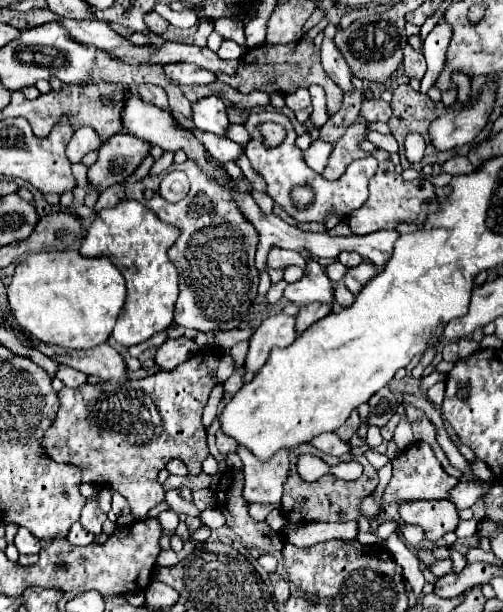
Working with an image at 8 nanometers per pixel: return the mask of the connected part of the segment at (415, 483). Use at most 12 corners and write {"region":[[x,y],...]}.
{"region":[[425,442],[393,460],[381,502],[361,498],[367,518],[387,504],[447,498],[459,480],[445,474]]}

